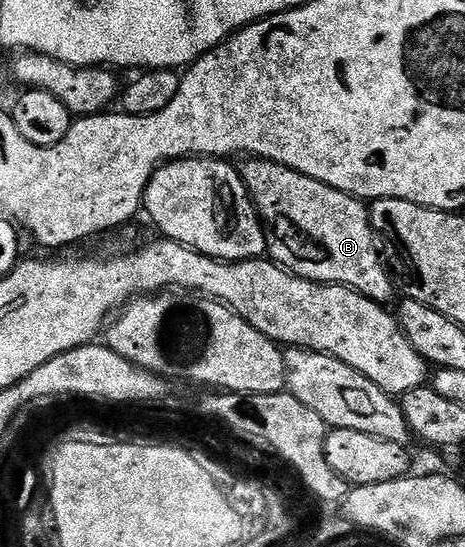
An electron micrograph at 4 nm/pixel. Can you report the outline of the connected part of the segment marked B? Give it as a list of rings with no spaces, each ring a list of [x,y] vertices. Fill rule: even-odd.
[[[245,159],[240,162],[239,172],[247,191],[251,195],[261,224],[265,227],[267,253],[282,269],[287,269],[296,277],[306,277],[309,281],[319,281],[327,285],[345,285],[367,299],[378,303],[389,303],[395,293],[395,282],[383,260],[373,224],[369,221],[370,206],[359,197],[335,191],[319,179],[311,179],[294,169],[288,169],[274,161]]]

